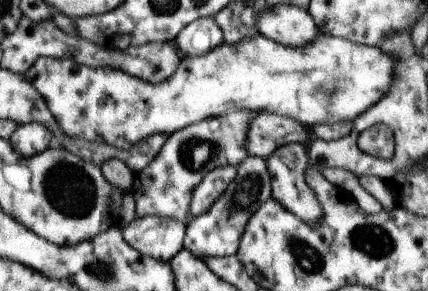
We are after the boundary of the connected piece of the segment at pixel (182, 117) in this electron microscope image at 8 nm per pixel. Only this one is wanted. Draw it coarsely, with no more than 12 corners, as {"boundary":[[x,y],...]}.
{"boundary":[[263,35],[157,84],[39,57],[71,140],[133,143],[251,110],[351,122],[391,86],[378,47]]}

